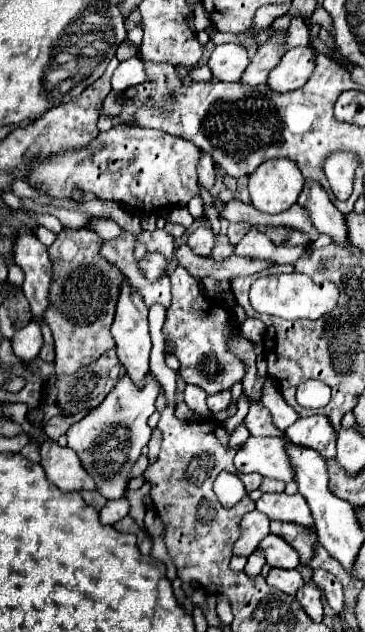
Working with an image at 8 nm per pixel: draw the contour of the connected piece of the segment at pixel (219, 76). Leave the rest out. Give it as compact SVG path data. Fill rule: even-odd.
M220 44L214 48L208 68L212 72L212 78L220 82L238 82L240 74L248 66L248 50L240 44Z

